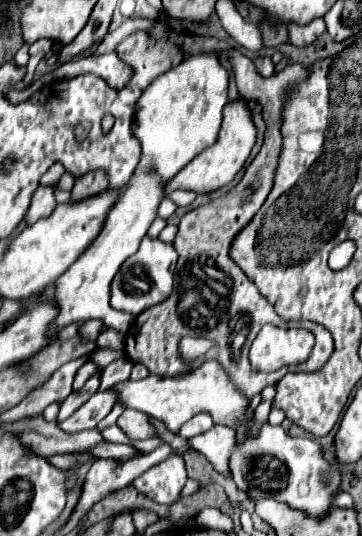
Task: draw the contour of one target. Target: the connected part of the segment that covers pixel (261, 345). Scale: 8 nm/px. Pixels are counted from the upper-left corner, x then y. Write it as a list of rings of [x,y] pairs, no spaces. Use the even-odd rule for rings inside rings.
[[[263,326],[249,350],[252,368],[261,372],[273,372],[289,364],[301,364],[307,360],[315,344],[315,336],[303,328],[277,328]]]

